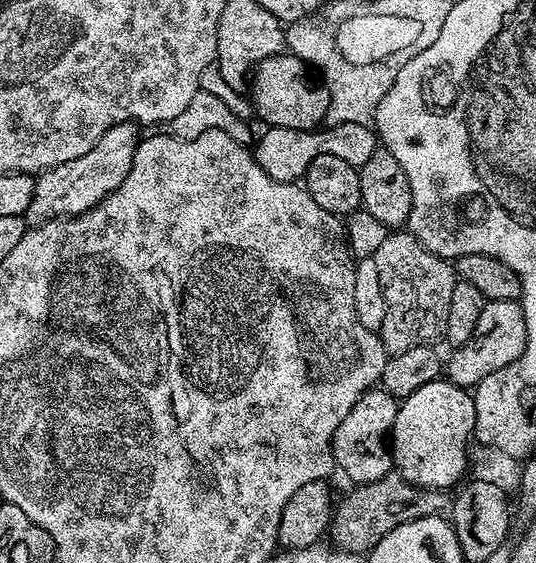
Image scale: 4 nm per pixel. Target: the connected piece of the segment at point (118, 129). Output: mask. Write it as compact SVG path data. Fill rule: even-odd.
M134 122L113 124L85 156L77 156L77 160L65 160L65 164L57 164L43 171L35 178L33 200L25 215L31 226L39 226L43 222L52 222L54 218L74 218L92 210L101 200L105 200L129 176L129 168L133 168L133 156L141 141L140 127Z

